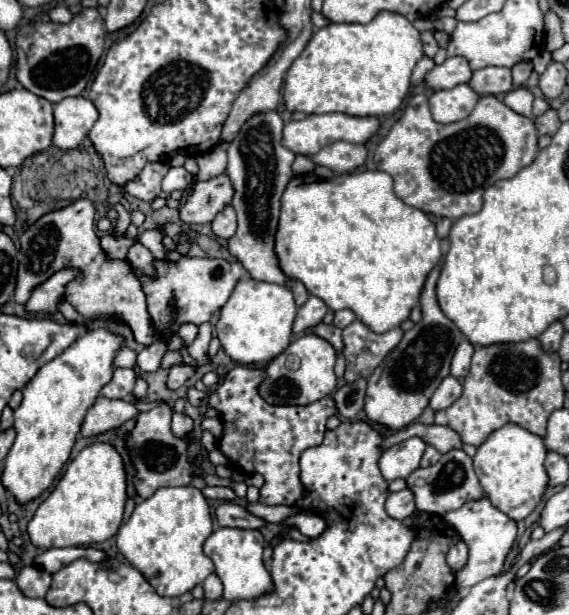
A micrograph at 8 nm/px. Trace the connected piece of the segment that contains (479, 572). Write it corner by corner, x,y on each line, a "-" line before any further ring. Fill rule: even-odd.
482,496
480,500
470,500
462,508
446,512
442,518
446,524
450,524
458,532
458,536
468,544
468,550
470,550
468,562
456,572
456,588
470,588
470,586
478,584
480,580
502,572
504,560
516,540
516,522
514,520
510,520
504,512
500,512
496,506
492,506
492,502
486,496

